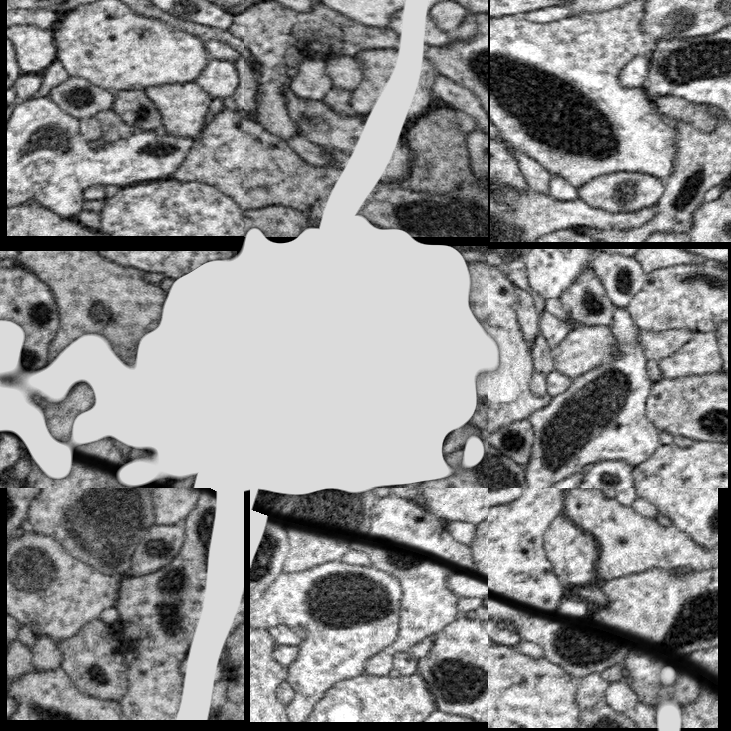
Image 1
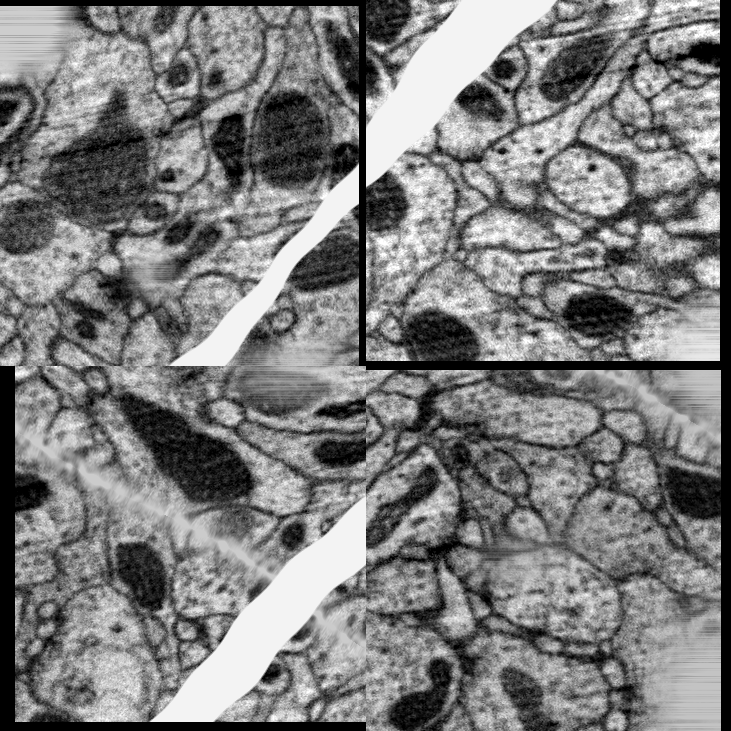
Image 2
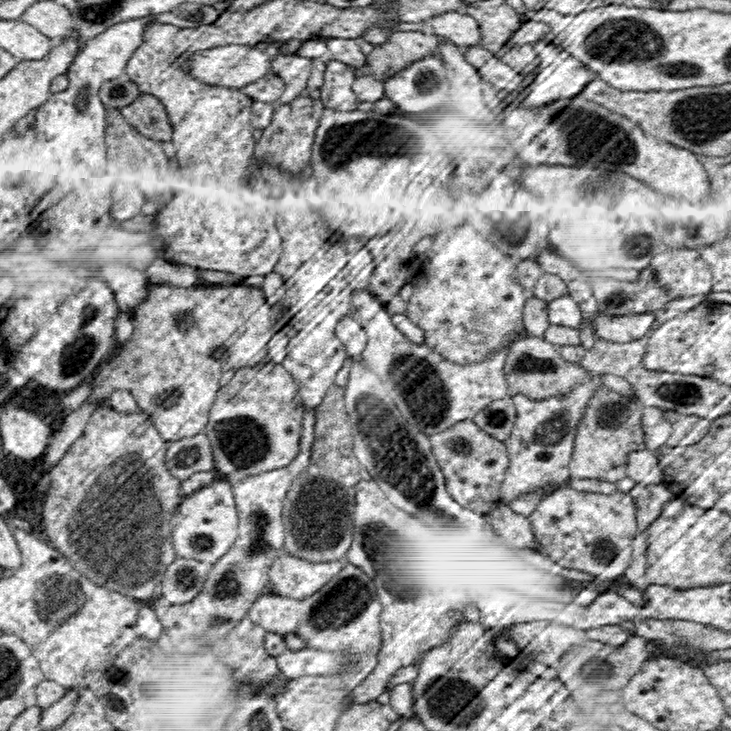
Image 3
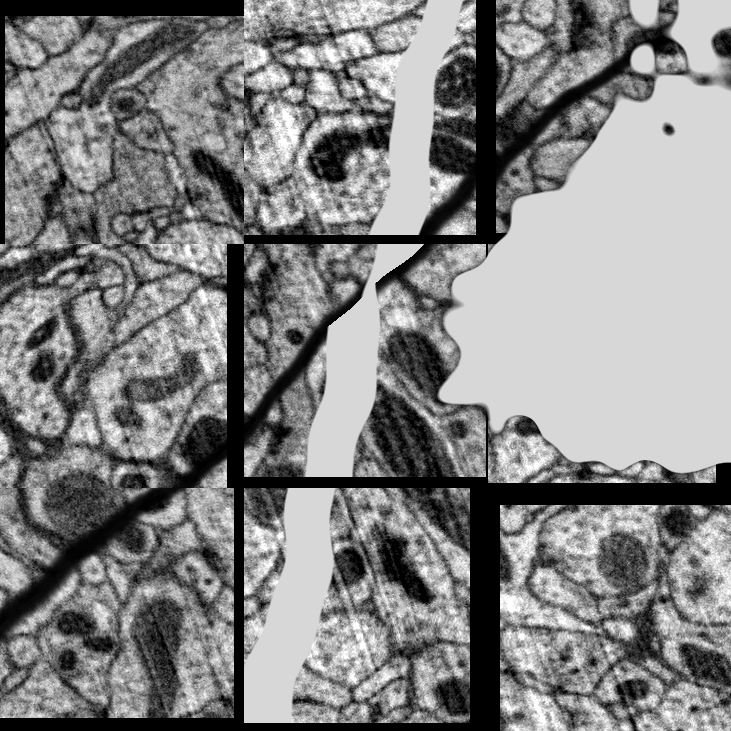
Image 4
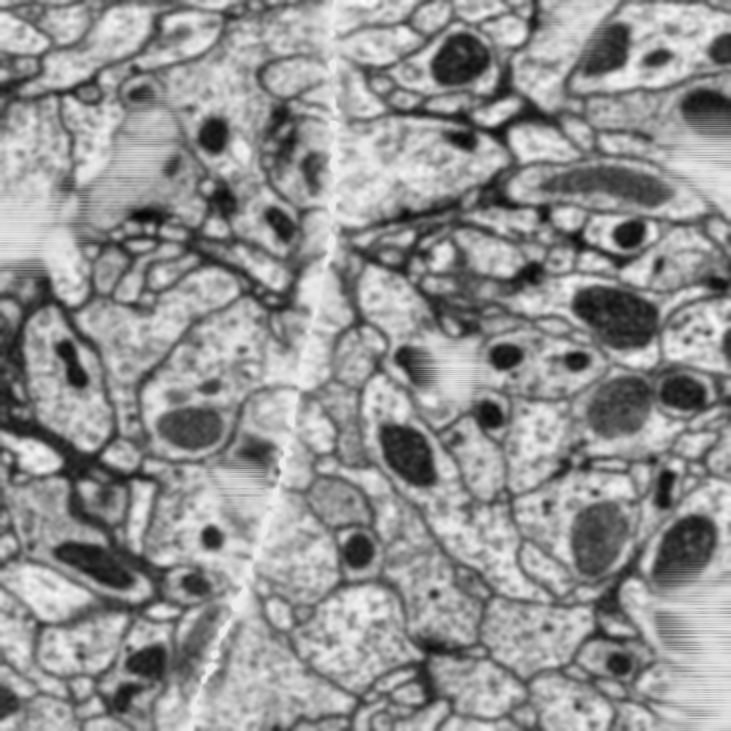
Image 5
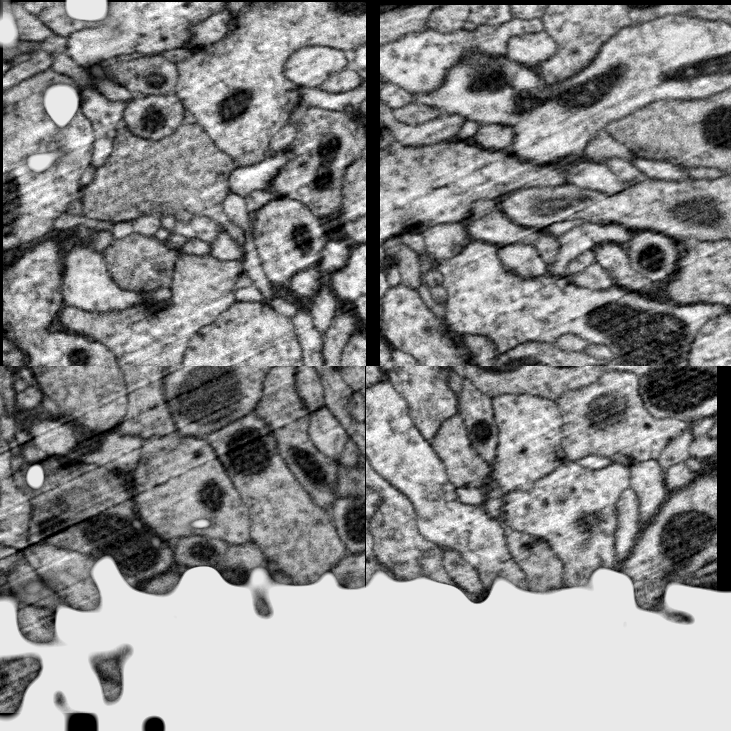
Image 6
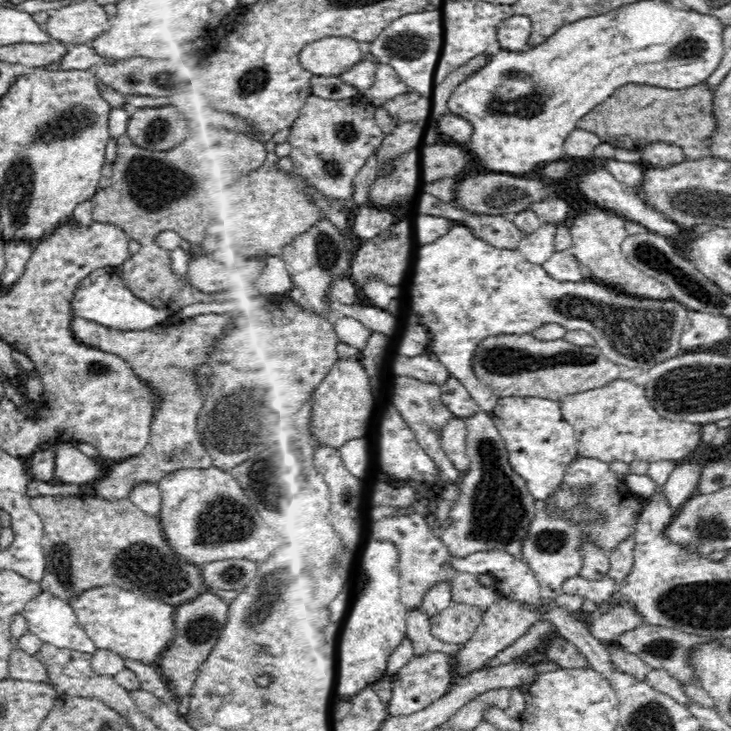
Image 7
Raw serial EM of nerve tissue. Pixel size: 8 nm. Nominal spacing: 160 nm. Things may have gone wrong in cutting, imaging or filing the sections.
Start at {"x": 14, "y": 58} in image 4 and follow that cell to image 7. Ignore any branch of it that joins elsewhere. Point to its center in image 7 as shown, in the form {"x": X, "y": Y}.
{"x": 3, "y": 27}

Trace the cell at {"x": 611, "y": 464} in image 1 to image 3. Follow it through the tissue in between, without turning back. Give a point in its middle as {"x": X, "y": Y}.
{"x": 643, "y": 468}

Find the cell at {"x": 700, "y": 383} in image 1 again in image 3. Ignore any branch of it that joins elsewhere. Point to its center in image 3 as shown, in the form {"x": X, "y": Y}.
{"x": 685, "y": 395}

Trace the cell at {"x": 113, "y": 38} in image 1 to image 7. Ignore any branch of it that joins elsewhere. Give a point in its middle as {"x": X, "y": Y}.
{"x": 333, "y": 56}

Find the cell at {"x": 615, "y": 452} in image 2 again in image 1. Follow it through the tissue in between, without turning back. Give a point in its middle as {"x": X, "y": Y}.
{"x": 220, "y": 79}

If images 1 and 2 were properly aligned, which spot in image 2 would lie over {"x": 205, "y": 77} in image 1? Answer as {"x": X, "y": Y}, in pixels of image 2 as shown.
{"x": 574, "y": 446}

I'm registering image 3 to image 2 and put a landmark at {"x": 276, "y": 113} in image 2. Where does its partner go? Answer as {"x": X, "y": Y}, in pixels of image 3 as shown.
{"x": 299, "y": 485}

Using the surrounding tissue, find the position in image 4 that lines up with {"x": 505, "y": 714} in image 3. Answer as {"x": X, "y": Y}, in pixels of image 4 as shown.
{"x": 524, "y": 729}

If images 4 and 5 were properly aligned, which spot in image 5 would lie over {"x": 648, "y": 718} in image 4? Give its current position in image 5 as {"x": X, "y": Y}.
{"x": 613, "y": 689}

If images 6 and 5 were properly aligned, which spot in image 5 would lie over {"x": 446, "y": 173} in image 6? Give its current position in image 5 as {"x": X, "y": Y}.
{"x": 434, "y": 158}

